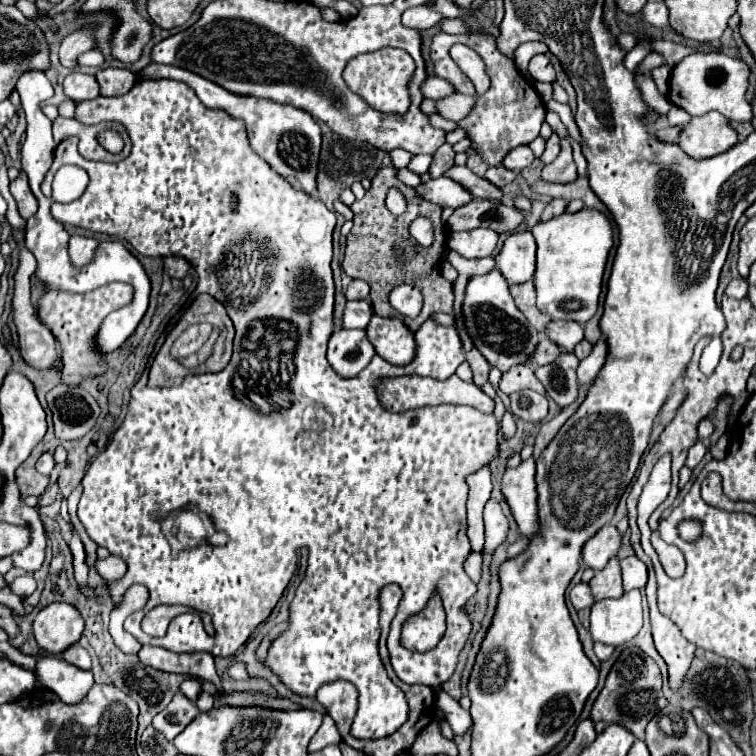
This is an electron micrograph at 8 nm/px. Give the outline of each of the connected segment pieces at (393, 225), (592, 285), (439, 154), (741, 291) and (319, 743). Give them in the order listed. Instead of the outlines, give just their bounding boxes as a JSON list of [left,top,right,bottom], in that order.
[[341,168,453,330],[531,208,613,324],[429,143,455,178],[725,278,748,300],[309,716,341,752]]

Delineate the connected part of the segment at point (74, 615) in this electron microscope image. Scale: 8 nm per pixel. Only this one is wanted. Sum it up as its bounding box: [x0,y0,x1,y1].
[33,602,85,654]

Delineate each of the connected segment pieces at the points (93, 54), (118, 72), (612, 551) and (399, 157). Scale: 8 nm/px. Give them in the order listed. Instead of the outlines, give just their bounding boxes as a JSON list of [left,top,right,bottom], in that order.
[[79,50,105,68],[97,68,137,96],[583,524,623,570],[389,150,411,168]]

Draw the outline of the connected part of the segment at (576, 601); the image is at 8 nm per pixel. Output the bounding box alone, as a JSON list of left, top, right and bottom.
[569,582,595,610]

